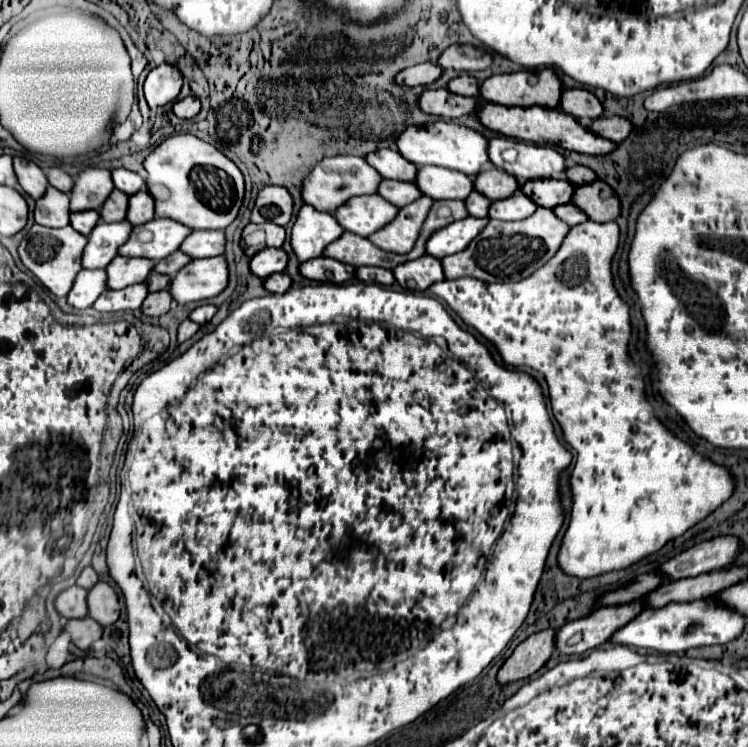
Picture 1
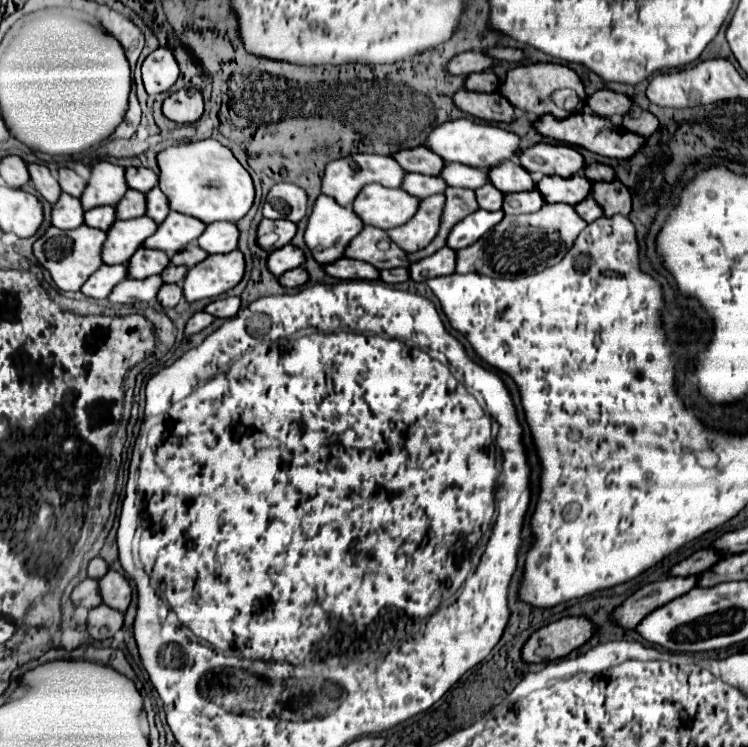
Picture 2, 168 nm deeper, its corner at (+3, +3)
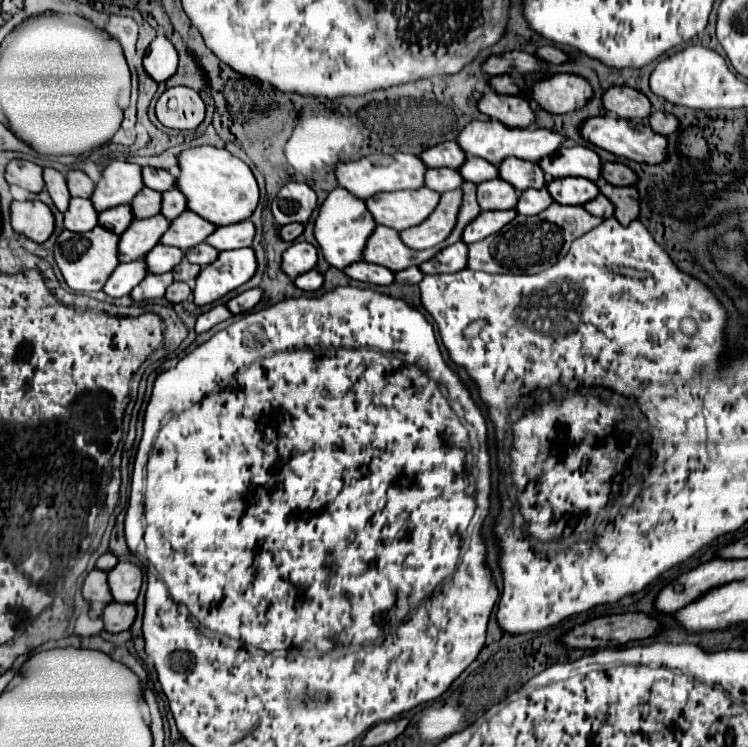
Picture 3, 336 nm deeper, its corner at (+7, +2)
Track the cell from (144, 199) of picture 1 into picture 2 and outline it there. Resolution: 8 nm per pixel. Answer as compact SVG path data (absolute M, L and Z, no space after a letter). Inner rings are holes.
M156 186L156 188L152 188L148 194L148 216L154 220L154 222L158 222L158 224L162 224L164 222L164 218L168 216L168 212L170 212L170 208L168 208L168 198L164 196L164 192Z

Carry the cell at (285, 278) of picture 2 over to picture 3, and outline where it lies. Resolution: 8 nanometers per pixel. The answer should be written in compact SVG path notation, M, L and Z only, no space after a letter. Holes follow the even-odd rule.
M312 269L312 271L308 271L308 273L298 275L298 277L294 279L294 285L296 285L298 289L302 289L302 291L316 291L316 289L322 285L322 275L320 275L316 269Z

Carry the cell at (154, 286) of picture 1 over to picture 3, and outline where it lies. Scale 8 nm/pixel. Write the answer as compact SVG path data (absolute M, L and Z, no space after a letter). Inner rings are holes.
M182 261L178 263L174 269L172 269L172 275L174 275L174 281L184 281L184 283L192 283L196 279L196 273L200 273L200 265L192 265L188 261Z

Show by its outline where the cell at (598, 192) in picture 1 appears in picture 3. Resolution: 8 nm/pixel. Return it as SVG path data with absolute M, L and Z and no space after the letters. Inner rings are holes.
M604 183L600 187L600 193L612 201L614 217L622 225L628 225L638 217L638 193L634 187L614 187L610 183Z

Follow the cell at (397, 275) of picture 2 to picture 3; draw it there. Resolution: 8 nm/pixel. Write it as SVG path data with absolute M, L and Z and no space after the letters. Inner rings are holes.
M412 267L412 269L402 269L400 273L394 275L394 279L398 283L420 283L422 281L422 273L418 267Z

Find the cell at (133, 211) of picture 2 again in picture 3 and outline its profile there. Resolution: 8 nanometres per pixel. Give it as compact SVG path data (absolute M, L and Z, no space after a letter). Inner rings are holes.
M142 189L130 203L134 219L146 219L152 215L160 213L160 193L152 191L152 189Z

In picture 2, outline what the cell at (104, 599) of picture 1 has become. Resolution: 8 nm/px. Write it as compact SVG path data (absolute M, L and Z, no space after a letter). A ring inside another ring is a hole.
M110 570L104 578L100 578L100 594L106 606L126 612L132 600L132 586L124 574Z

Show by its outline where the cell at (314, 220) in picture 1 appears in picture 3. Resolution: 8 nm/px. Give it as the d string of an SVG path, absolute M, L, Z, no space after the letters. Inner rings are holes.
M336 187L334 191L328 193L324 203L320 205L318 217L314 221L314 237L318 241L318 247L320 247L326 263L330 263L336 269L344 269L350 263L362 261L364 243L374 227L376 227L376 223L372 219L372 215L368 213L364 201L352 197L346 189Z

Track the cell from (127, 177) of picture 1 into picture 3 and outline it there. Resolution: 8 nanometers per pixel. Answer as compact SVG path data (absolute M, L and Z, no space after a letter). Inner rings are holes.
M142 167L142 183L144 183L144 187L150 187L154 191L164 191L164 189L174 187L174 177L164 169Z

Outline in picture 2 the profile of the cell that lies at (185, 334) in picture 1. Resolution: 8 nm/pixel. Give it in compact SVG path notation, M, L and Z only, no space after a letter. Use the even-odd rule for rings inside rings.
M198 312L198 314L194 314L194 316L188 320L184 334L186 334L186 336L192 336L192 334L196 334L196 332L204 330L206 326L210 326L214 320L216 320L216 318L214 318L214 316L210 316L208 312Z

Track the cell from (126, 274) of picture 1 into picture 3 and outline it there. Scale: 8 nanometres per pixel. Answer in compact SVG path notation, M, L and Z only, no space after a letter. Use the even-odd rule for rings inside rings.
M156 245L146 253L144 261L146 261L148 273L166 273L166 271L172 271L182 261L182 257L184 257L182 249Z

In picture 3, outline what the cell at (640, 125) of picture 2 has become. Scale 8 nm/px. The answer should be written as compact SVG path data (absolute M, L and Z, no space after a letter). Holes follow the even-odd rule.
M652 111L648 117L648 125L652 127L652 131L660 133L660 135L670 135L672 131L676 131L678 127L678 119L670 113L662 113L662 111Z

